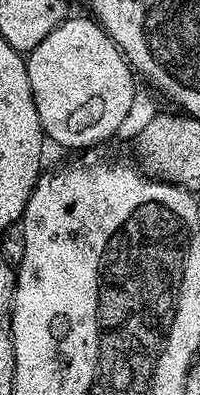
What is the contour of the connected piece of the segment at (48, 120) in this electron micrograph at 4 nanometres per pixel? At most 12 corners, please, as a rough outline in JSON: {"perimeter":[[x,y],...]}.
{"perimeter":[[93,18],[25,57],[47,141],[90,148],[134,108],[135,73]]}

